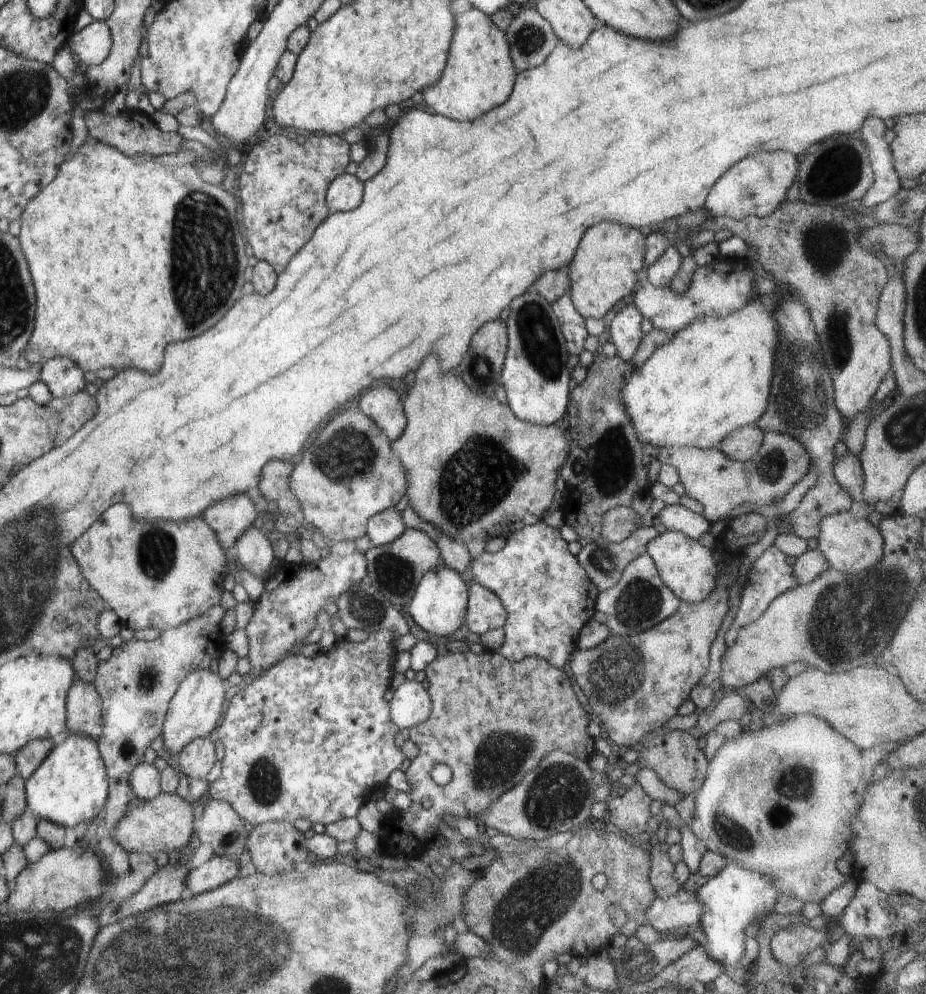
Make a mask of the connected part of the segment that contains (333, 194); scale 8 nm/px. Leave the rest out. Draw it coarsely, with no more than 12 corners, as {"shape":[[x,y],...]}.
{"shape":[[346,172],[330,182],[326,206],[348,213],[360,206],[363,182]]}

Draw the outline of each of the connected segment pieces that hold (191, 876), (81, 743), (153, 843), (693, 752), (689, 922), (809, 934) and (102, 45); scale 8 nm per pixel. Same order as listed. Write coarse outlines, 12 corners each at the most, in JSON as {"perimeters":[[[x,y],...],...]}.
{"perimeters":[[[212,855],[191,870],[186,884],[196,894],[240,876],[238,862]],[[65,736],[25,780],[27,809],[64,828],[104,810],[97,742]],[[177,793],[130,800],[112,838],[126,852],[194,844],[194,803]],[[662,729],[642,740],[644,766],[683,796],[708,774],[697,740]],[[680,890],[646,908],[657,931],[696,927],[704,912],[696,893]],[[811,926],[776,929],[774,958],[796,966],[828,936]],[[93,20],[70,38],[81,69],[110,56],[112,30]]]}

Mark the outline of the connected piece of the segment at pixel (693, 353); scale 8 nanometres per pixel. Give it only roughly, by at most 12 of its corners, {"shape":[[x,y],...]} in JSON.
{"shape":[[759,298],[698,316],[628,376],[640,442],[719,447],[768,404]]}

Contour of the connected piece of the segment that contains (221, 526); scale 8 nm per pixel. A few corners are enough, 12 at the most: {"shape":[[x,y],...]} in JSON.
{"shape":[[248,494],[204,510],[223,551],[253,525],[258,515]]}

